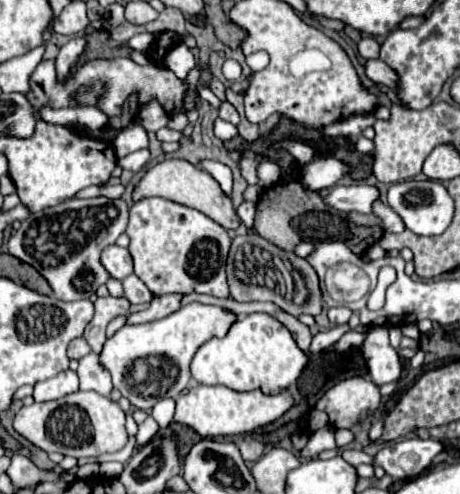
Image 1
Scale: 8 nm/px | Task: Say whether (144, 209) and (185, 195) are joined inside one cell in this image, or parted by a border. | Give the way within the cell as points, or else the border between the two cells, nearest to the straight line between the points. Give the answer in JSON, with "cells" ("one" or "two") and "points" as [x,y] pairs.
{"cells":"two","points":[[134,201],[146,199],[146,197],[163,197],[164,199],[180,203],[180,205],[197,209],[210,217],[210,219],[216,221]]}

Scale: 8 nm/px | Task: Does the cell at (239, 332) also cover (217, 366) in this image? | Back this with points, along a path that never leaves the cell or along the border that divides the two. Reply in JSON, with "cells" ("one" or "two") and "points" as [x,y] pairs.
{"cells":"one","points":[[231,349]]}

